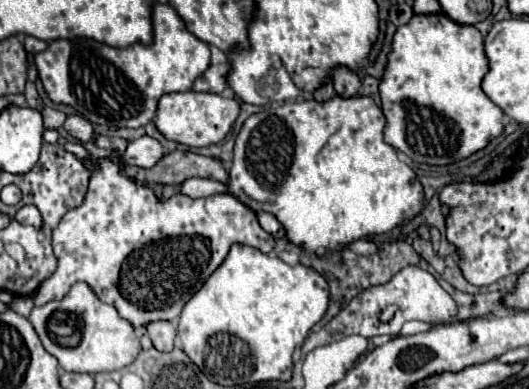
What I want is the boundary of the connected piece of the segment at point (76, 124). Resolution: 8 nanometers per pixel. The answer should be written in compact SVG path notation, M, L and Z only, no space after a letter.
M68 115L66 121L64 121L64 129L66 129L72 137L76 137L78 141L82 141L82 143L90 141L92 135L94 135L92 123L90 123L88 119L84 119L82 115Z

